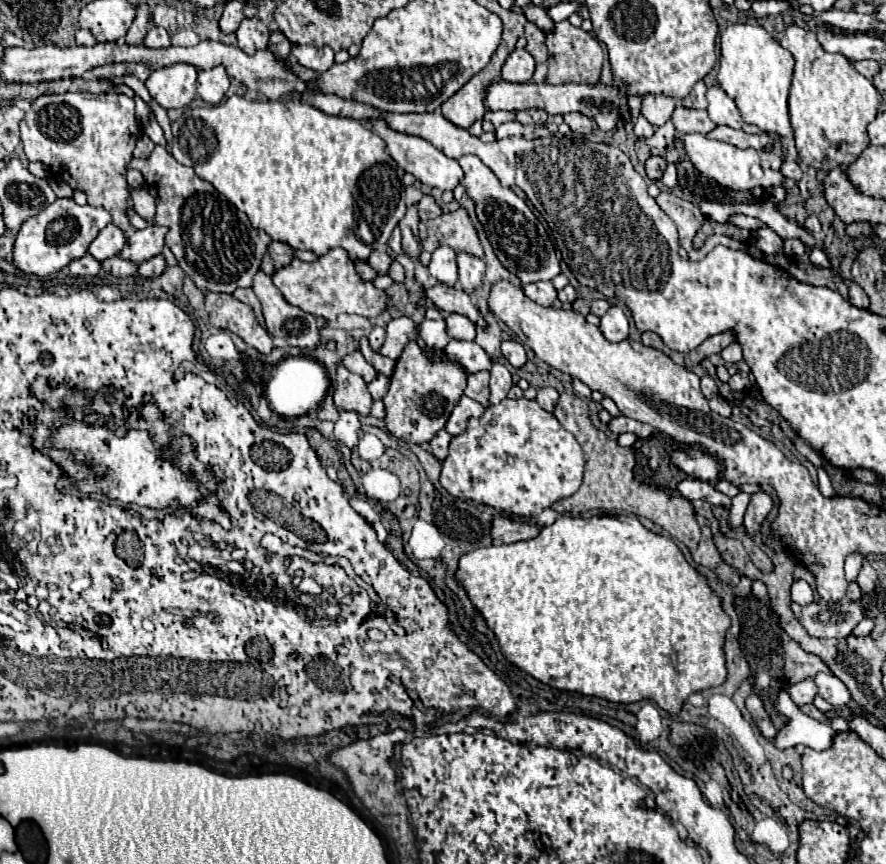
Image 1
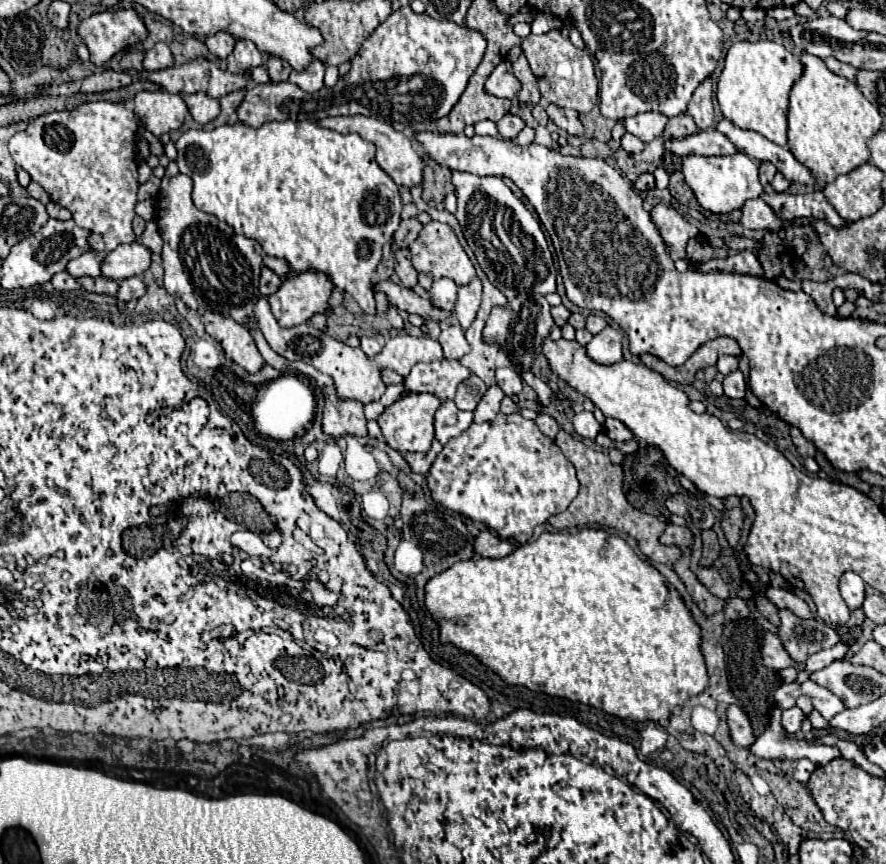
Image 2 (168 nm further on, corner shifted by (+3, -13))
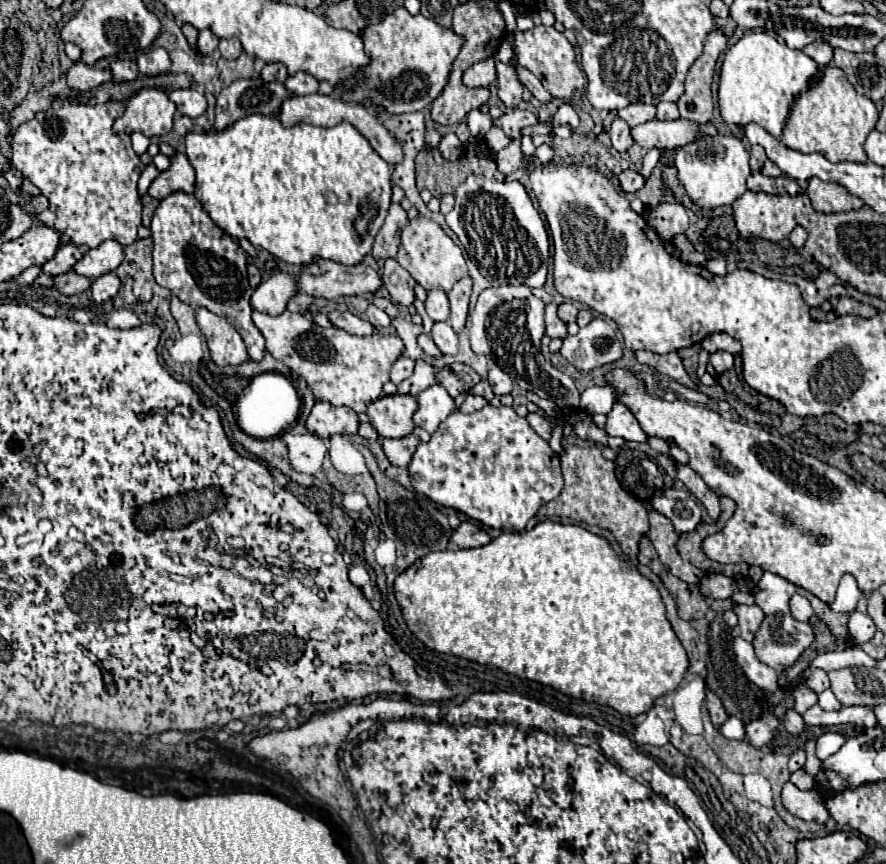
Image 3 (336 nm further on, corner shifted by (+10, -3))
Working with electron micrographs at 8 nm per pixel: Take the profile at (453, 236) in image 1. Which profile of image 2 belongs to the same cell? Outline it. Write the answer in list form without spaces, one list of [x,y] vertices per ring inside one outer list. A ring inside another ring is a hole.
[[[439,221],[427,223],[423,227],[423,231],[419,233],[419,237],[409,245],[409,251],[411,251],[413,267],[419,273],[425,273],[425,275],[429,275],[433,279],[451,277],[457,285],[467,285],[475,277],[475,267],[473,267],[471,259],[467,257],[467,253],[461,247],[455,231],[447,223],[439,223]]]

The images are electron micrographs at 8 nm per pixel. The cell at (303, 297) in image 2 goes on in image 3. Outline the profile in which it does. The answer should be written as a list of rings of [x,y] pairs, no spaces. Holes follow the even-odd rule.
[[[272,273],[262,281],[250,297],[252,309],[266,315],[280,315],[286,309],[288,299],[296,293],[296,279],[288,273]]]

